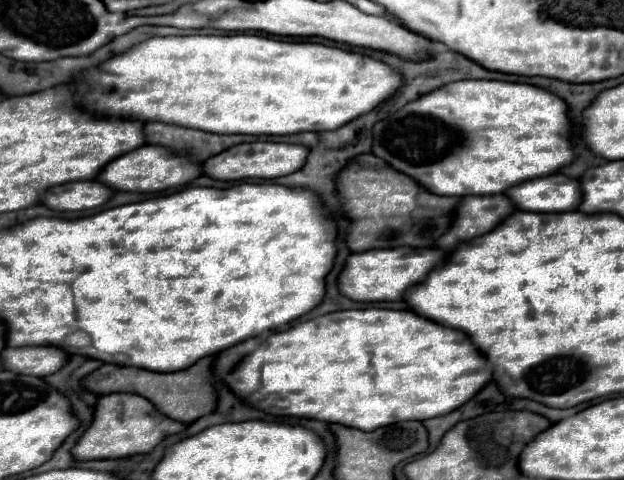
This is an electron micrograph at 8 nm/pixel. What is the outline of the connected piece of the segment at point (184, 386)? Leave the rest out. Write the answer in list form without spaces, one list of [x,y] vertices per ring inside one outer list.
[[[212,357],[196,361],[194,367],[188,367],[180,373],[152,373],[132,367],[116,367],[116,365],[102,365],[90,375],[82,379],[82,385],[96,393],[96,395],[108,395],[108,393],[136,393],[140,397],[146,397],[152,401],[152,405],[164,413],[166,417],[180,421],[180,423],[192,423],[200,419],[202,415],[208,415],[216,407],[216,393],[210,383],[210,363]]]

